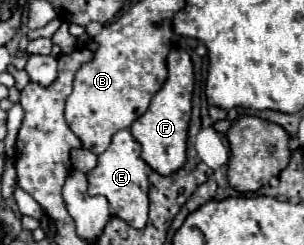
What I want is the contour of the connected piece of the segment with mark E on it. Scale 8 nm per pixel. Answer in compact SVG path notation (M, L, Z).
M128 129L114 135L110 147L98 155L98 165L86 173L88 193L104 195L110 203L112 215L120 217L136 229L144 229L148 221L148 165L140 157L140 145Z

